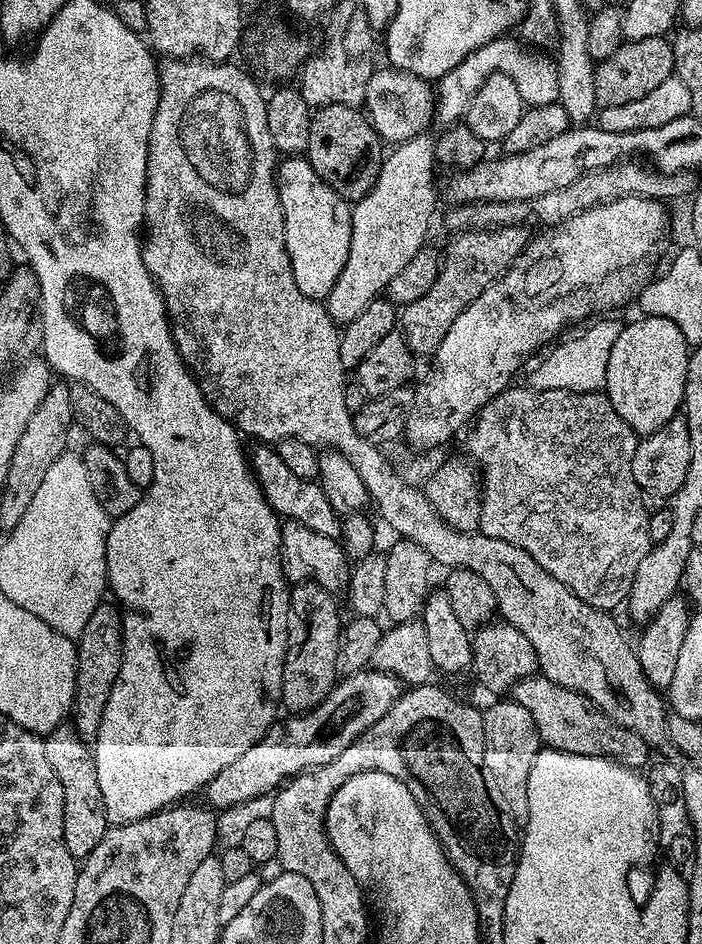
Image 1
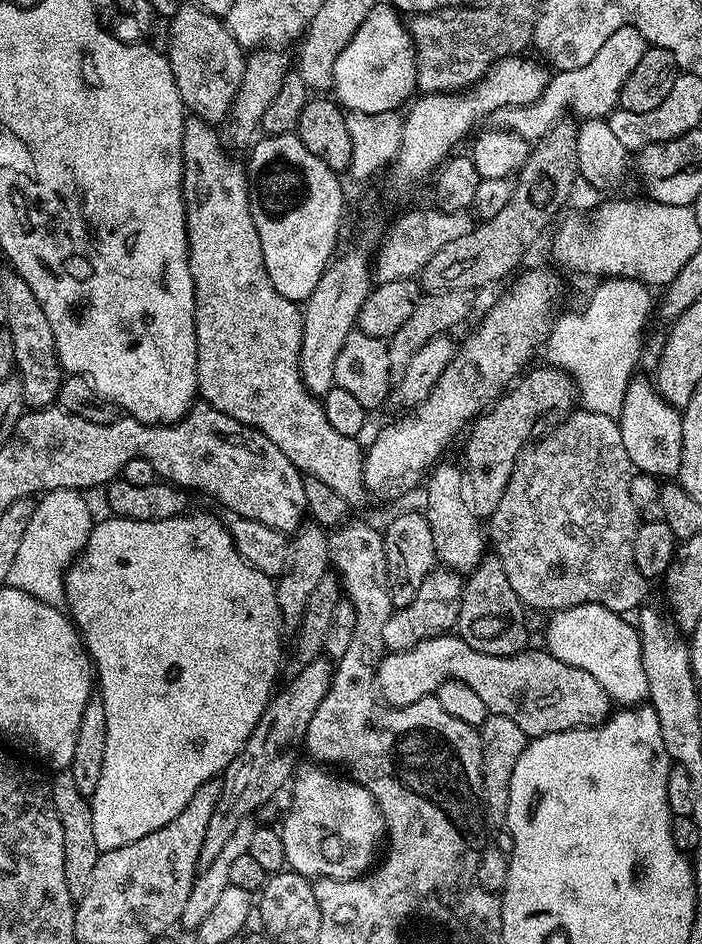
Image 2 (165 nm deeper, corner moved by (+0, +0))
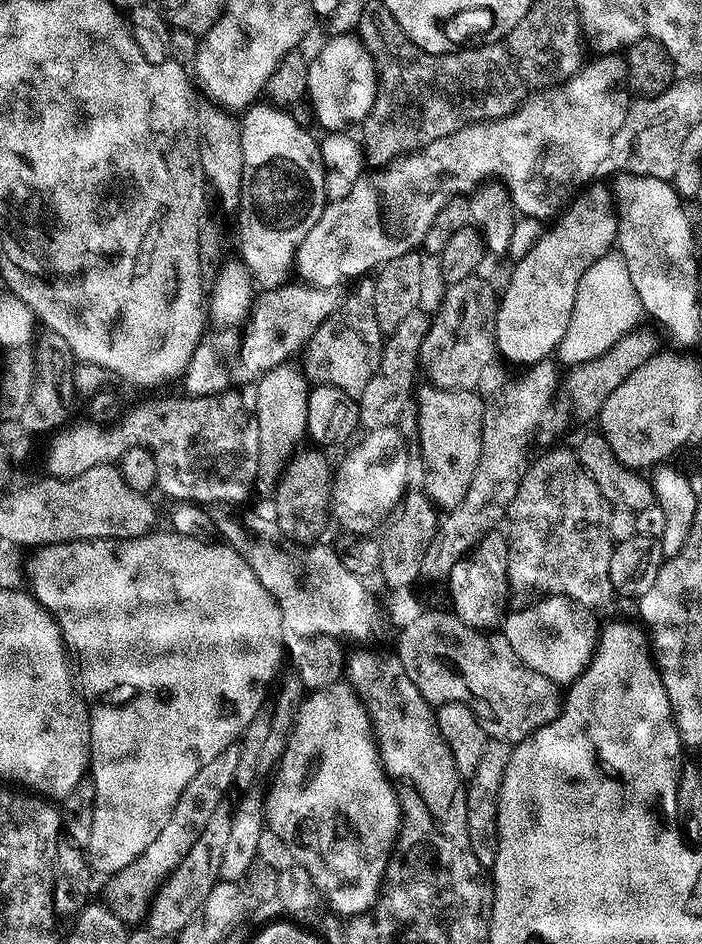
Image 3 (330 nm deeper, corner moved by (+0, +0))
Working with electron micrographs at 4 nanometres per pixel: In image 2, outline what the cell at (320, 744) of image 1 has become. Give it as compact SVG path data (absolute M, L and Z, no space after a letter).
M459 634L435 636L410 650L384 654L376 664L376 690L383 703L401 708L435 694L438 686L442 686L447 680L457 680L470 686L470 690L474 690L474 694L478 694L478 698L486 702L491 715L510 718L510 722L517 724L518 730L525 732L529 738L565 732L571 728L593 728L595 724L608 719L614 708L613 701L593 675L578 666L559 661L547 650L532 651L525 650L513 656L491 656L471 648Z

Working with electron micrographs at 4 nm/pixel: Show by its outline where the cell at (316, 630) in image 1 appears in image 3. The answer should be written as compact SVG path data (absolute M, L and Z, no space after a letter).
M312 450L316 452L301 451L289 463L287 470L281 476L281 480L277 482L274 502L276 502L276 524L280 527L279 535L293 536L296 540L310 540L306 542L316 542L321 539L320 536L324 532L324 527L327 526L328 520L330 524L330 509L332 502L332 478L334 475L333 469L328 468L328 460L323 451Z

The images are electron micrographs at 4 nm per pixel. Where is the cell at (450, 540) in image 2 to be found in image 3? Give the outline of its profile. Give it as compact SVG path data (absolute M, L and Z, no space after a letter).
M431 386L422 388L418 392L420 417L416 420L416 432L420 435L420 460L424 463L422 488L437 509L451 510L459 507L466 498L474 466L478 466L478 458L482 454L482 422L486 400L485 397L476 396L480 394L475 391L443 392Z

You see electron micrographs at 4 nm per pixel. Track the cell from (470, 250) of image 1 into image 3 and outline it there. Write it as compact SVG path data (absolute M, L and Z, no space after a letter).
M418 310L414 314L408 315L404 321L398 325L398 330L387 333L378 370L374 374L374 378L370 378L370 386L366 386L364 393L358 397L361 429L373 432L374 430L382 430L383 428L394 428L401 423L399 421L400 415L407 410L408 399L410 399L411 396L413 399L414 389L417 387L416 372L418 376L418 369L420 368L420 347L428 333L429 323L429 313L426 314L424 310Z

